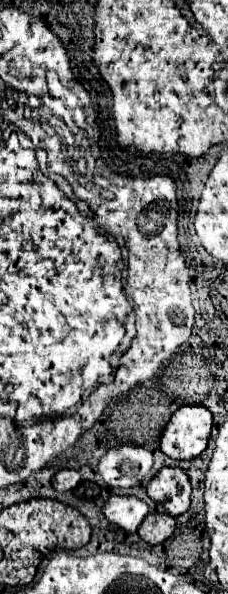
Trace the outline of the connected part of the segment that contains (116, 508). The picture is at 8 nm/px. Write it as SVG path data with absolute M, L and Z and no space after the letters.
M111 496L103 506L105 518L127 532L137 532L139 524L149 514L149 506L135 496Z

